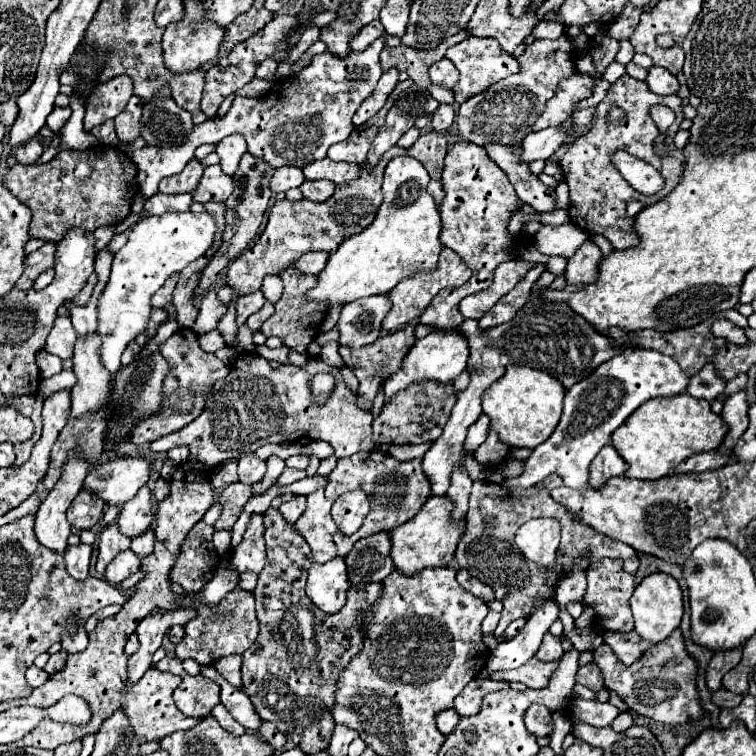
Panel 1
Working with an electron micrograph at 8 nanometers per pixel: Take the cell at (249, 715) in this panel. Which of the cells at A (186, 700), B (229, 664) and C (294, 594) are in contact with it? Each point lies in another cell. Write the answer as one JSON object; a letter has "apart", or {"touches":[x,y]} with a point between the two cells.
{"A":{"touches":[213,682]},"B":{"touches":[224,678]},"C":{"touches":[252,703]}}

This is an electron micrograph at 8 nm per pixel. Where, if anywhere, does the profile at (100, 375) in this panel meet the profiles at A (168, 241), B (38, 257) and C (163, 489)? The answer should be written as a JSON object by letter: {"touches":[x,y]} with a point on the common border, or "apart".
{"A":{"touches":[100,356]},"B":"apart","C":"apart"}

